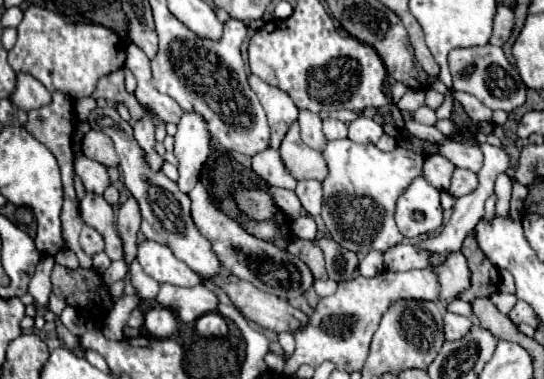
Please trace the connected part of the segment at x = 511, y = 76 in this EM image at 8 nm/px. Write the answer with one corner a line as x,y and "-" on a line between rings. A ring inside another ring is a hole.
482,45
482,47
470,47
470,49
452,49
448,53
448,63
450,63
450,73
454,77
452,89
478,97
490,109
504,109
506,113
510,113
522,107
522,103
526,101
526,85
522,83
516,67
508,63
502,47
-
488,71
490,71
490,81
486,87

